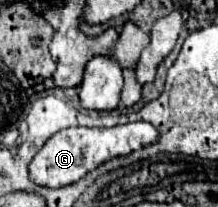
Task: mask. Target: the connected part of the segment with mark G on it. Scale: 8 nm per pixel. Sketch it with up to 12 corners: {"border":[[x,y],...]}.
{"border":[[149,122],[63,128],[29,162],[61,188],[115,156],[157,142]]}

